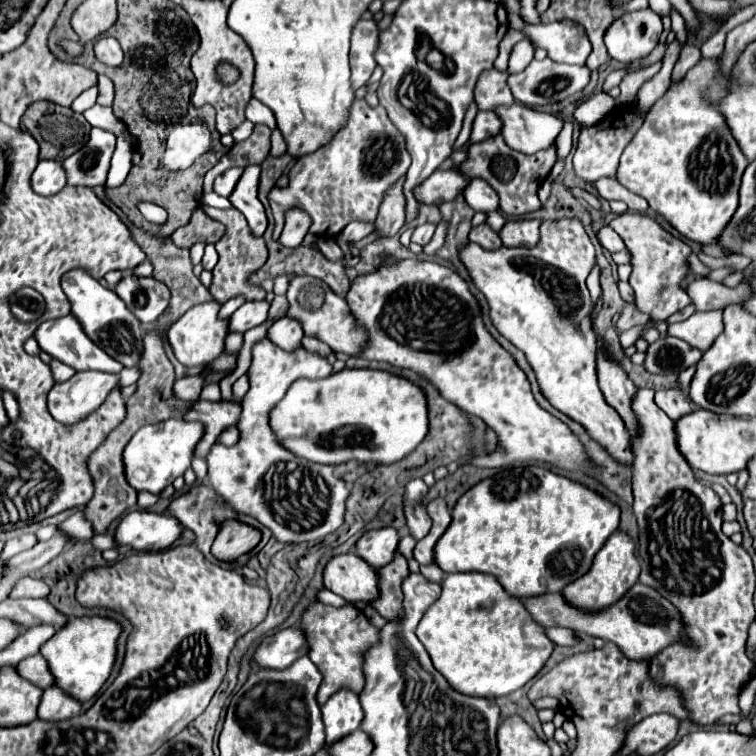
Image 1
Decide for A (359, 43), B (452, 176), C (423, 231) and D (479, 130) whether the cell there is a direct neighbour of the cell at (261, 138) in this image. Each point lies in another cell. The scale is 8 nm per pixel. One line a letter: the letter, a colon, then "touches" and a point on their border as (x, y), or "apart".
A: apart
B: apart
C: apart
D: apart

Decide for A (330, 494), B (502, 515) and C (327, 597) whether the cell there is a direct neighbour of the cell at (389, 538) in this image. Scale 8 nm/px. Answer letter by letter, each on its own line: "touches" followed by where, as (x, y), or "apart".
A: apart
B: apart
C: apart

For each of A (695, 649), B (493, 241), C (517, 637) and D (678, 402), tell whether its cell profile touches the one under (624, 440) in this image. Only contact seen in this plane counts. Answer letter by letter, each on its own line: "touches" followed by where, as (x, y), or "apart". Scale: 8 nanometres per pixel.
A: touches (632, 451)
B: touches (484, 247)
C: apart
D: apart

